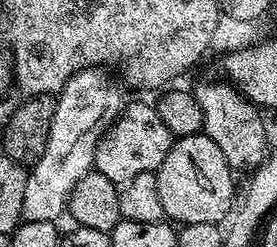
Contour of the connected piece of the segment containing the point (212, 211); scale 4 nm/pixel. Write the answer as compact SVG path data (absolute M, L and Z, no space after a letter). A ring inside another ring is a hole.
M206 133L176 138L155 176L158 180L158 196L162 199L165 219L173 223L185 226L220 224L233 213L232 165L228 163L226 156L222 156L218 144L214 144L214 140L210 140Z

